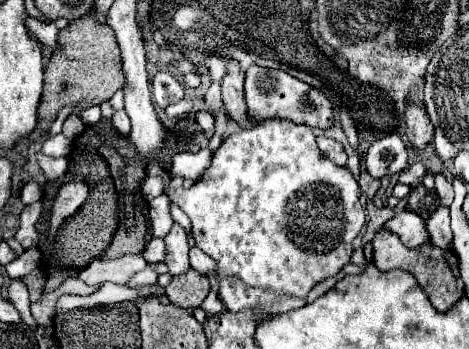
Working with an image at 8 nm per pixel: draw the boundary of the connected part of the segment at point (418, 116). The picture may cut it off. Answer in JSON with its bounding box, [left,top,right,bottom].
[404,100,434,150]

